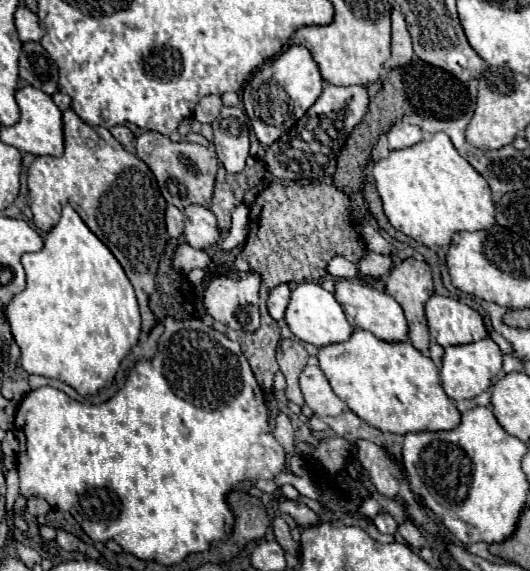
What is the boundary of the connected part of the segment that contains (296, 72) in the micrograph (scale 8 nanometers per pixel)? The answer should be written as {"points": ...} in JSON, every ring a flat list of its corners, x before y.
{"points":[[290,46,284,54,264,64,242,92,246,114,260,144,270,146,280,136,284,136,296,124,296,120,300,120,300,116,304,116,304,112,316,102,316,96,320,96,322,88,324,80,316,68,316,62,304,46]]}

